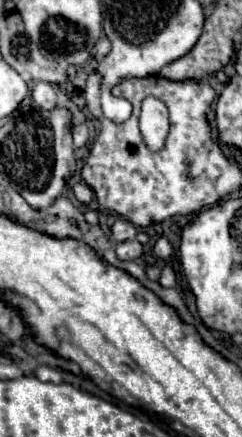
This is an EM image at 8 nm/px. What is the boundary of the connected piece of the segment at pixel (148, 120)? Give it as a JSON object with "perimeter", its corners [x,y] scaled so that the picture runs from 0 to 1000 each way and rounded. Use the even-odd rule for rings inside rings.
{"perimeter":[[[603,224],[587,233],[579,302],[620,343],[661,343],[694,307],[694,247],[653,224]]]}

